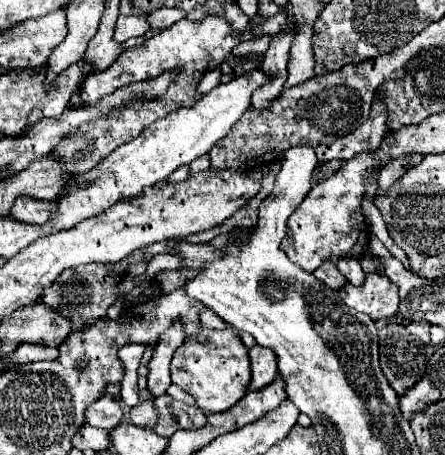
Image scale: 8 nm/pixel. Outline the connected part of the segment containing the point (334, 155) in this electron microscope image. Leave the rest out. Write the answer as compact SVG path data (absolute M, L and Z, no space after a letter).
M381 98L373 100L369 118L351 134L335 140L332 144L317 146L317 158L321 162L332 159L349 160L361 152L377 152L383 138L387 136L387 106Z

